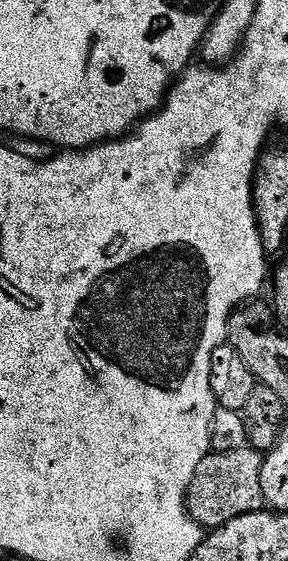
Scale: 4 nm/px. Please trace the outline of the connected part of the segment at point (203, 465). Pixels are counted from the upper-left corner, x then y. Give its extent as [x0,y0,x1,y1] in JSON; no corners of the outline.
[185,447,265,527]

